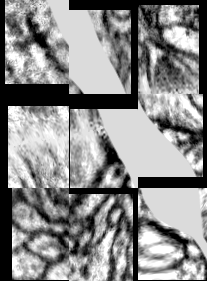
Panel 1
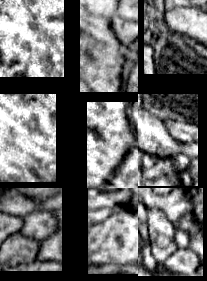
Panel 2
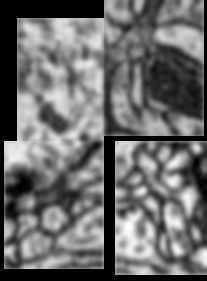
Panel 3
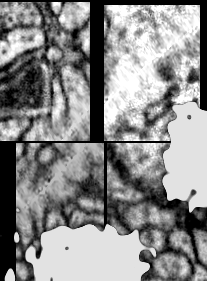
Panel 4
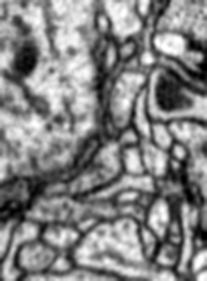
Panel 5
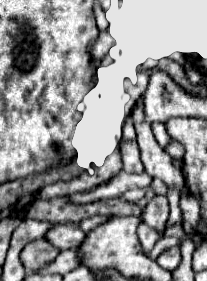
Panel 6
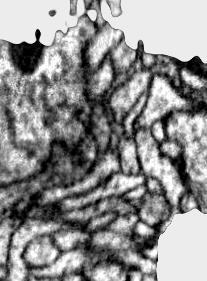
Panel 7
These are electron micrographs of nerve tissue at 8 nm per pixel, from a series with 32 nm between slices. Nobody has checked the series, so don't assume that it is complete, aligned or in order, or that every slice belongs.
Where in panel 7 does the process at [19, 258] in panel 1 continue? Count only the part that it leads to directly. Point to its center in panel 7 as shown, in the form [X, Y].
[43, 252]

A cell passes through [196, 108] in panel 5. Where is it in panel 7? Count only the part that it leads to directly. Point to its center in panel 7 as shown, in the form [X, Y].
[164, 99]

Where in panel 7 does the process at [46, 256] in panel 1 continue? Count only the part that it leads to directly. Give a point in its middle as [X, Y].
[70, 239]

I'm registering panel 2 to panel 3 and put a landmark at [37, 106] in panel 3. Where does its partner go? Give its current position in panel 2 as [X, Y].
[10, 71]

